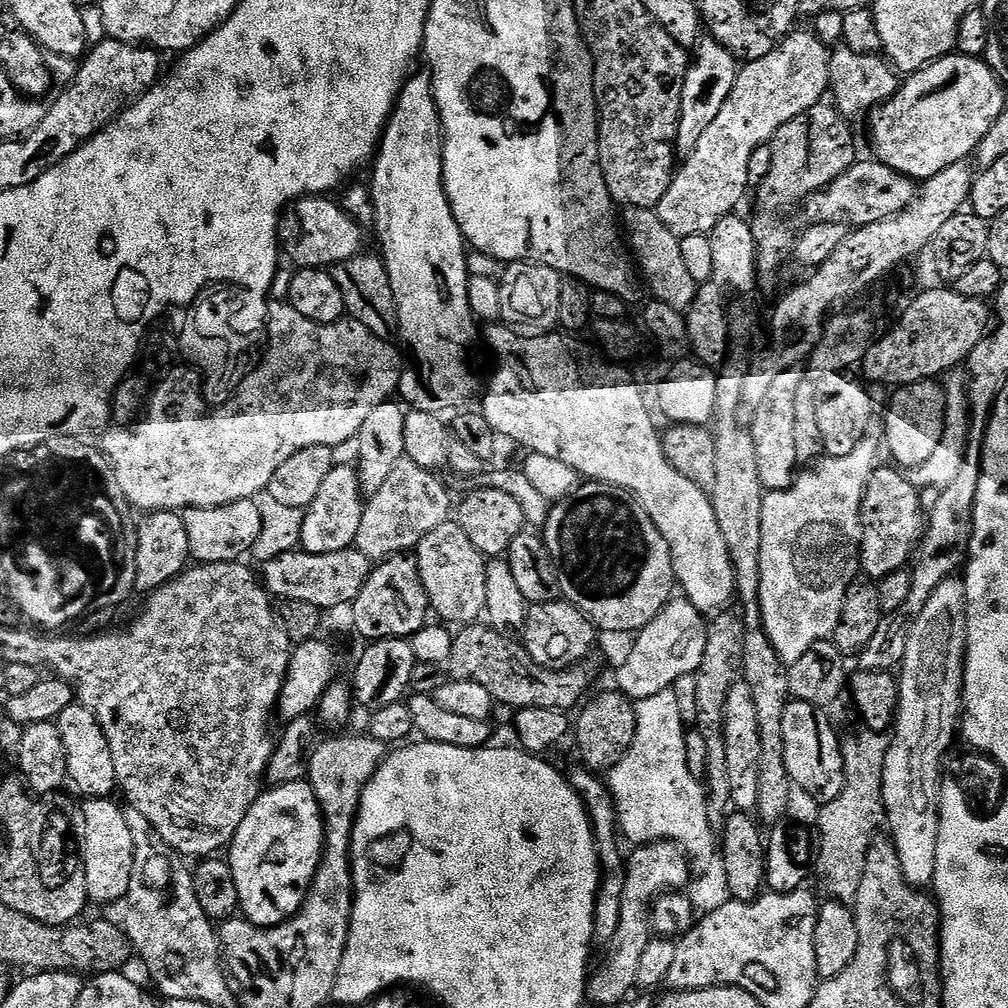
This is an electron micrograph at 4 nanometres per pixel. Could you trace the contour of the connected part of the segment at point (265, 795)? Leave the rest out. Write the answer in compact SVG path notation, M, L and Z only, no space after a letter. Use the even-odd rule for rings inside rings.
M299 780L261 791L226 852L238 886L239 911L260 928L284 924L295 916L316 877L323 849L324 815L308 783Z

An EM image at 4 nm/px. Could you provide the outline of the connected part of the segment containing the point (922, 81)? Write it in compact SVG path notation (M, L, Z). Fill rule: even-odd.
M944 54L933 64L920 68L908 81L899 85L893 96L871 110L868 132L872 135L871 155L880 163L890 166L904 176L911 176L917 182L928 180L934 174L967 161L975 153L977 146L986 138L990 126L998 122L998 114L1006 107L1005 85L992 73L992 68L983 59L959 54Z

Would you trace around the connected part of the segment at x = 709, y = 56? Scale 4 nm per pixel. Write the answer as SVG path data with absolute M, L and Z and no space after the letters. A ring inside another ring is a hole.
M711 36L703 37L699 41L697 50L694 64L692 66L690 64L685 71L682 98L679 102L679 122L676 127L674 146L683 155L692 152L702 138L703 131L714 122L715 116L722 110L726 98L733 89L738 71L737 57Z

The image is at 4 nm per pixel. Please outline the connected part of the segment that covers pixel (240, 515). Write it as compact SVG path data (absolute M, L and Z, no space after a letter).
M255 499L230 502L226 506L185 508L186 535L190 537L190 557L196 564L234 564L251 553L258 534L262 534L262 518Z

